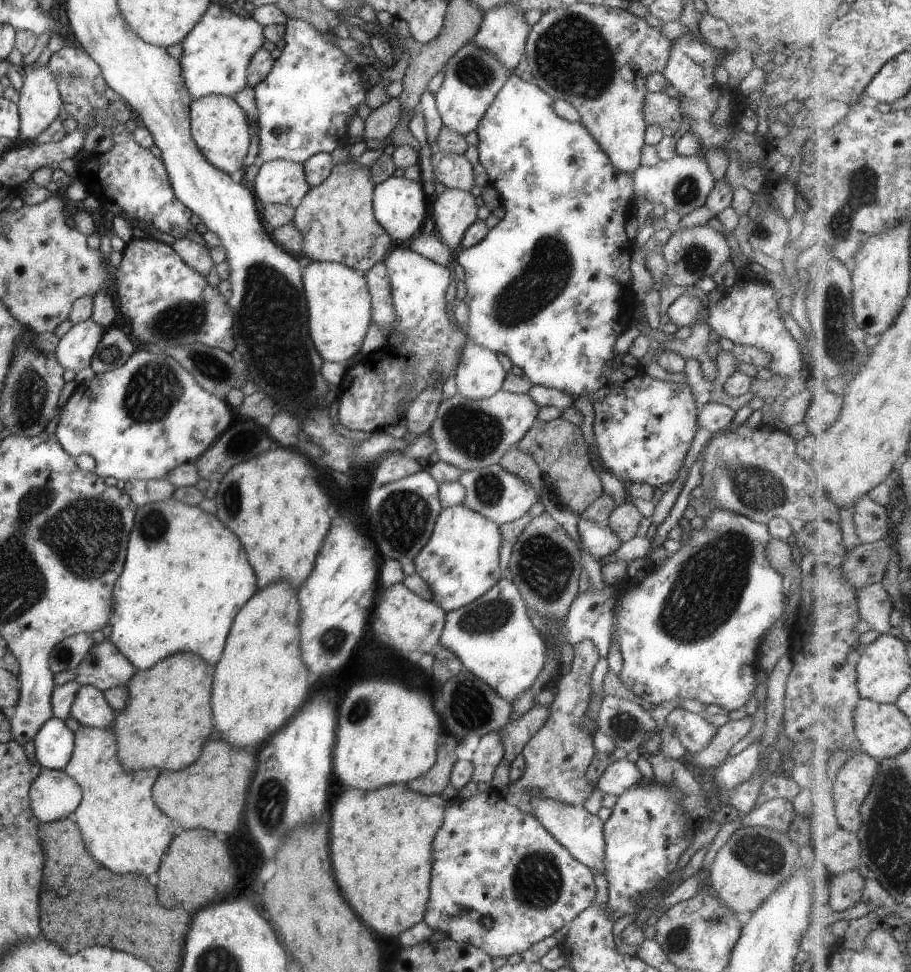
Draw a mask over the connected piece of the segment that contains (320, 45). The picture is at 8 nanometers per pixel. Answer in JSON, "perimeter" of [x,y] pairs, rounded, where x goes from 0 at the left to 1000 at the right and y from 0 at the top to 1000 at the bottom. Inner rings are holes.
{"perimeter":[[[315,20],[306,59],[300,63],[295,76],[278,90],[283,117],[281,160],[289,167],[311,164],[332,168],[342,158],[362,157],[368,150],[380,147],[380,128],[383,121],[390,118],[392,108],[400,105],[403,96],[395,80],[397,73],[392,63],[378,56],[366,44],[355,40],[352,34],[338,23],[333,20]]]}

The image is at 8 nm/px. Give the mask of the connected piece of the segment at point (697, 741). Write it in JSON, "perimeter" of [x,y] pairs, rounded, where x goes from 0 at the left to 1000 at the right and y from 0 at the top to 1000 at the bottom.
{"perimeter":[[[749,728],[735,731],[729,743],[739,748],[739,757],[743,758],[751,772],[760,775],[772,772],[788,750],[772,737]]]}

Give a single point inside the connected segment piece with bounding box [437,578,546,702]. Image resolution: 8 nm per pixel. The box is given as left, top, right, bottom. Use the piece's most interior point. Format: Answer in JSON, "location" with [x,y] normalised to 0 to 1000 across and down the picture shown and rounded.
{"location":[539,655]}

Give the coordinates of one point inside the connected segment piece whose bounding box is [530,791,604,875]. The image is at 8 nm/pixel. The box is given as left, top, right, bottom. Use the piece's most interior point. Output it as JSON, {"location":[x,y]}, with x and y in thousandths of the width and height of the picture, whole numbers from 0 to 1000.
{"location":[634,855]}

